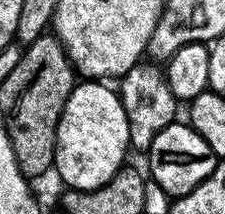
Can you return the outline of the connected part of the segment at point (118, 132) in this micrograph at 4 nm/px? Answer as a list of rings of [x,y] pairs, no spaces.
[[[81,80],[76,83],[67,96],[67,104],[59,116],[57,135],[55,136],[55,160],[53,170],[71,190],[98,190],[109,183],[126,165],[125,153],[130,153],[129,125],[127,112],[121,103],[121,95],[112,85],[101,80]]]

